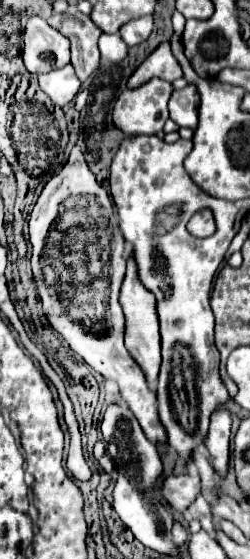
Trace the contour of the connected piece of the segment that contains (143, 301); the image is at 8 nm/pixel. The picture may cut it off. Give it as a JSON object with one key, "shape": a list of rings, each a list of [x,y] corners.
{"shape":[[[129,259],[125,281],[121,287],[121,299],[119,299],[123,313],[125,313],[125,347],[135,359],[135,363],[141,367],[141,371],[145,373],[149,389],[157,391],[157,375],[159,375],[159,365],[161,365],[161,337],[157,329],[157,311],[155,311],[153,293],[143,289],[141,281],[137,281],[135,269],[137,269],[135,261]]]}

